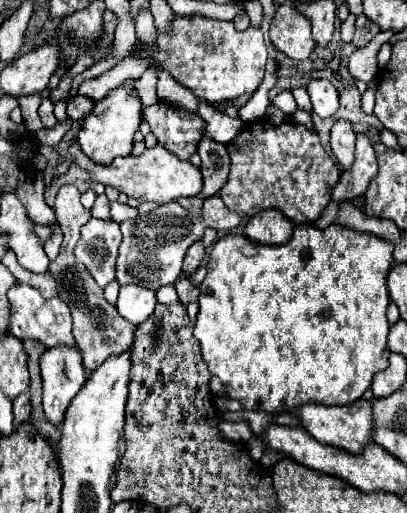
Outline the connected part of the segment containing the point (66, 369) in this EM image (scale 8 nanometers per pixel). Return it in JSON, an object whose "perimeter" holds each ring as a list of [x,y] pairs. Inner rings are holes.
{"perimeter":[[[59,345],[41,355],[43,377],[43,409],[53,425],[61,425],[71,399],[87,381],[81,351],[77,347]]]}

